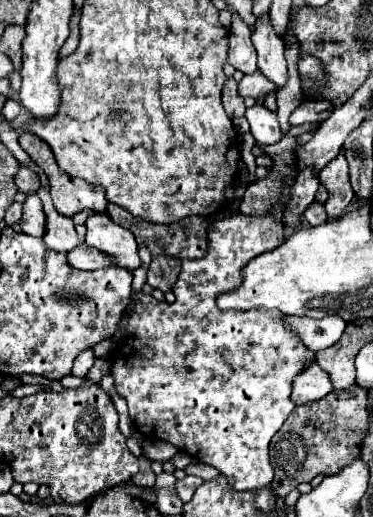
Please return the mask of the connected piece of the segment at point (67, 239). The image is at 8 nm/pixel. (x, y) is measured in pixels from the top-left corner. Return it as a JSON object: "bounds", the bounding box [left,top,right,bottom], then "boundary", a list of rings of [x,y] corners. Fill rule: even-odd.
{"bounds":[38,187,84,251],"boundary":[[[44,187],[38,191],[38,197],[42,199],[44,203],[44,213],[48,217],[48,223],[46,223],[46,235],[42,237],[44,243],[48,247],[52,247],[54,251],[72,251],[72,247],[78,247],[80,243],[84,243],[84,239],[78,237],[76,229],[74,229],[74,221],[60,215],[54,205],[52,205],[52,199],[50,199],[50,189]]]}

